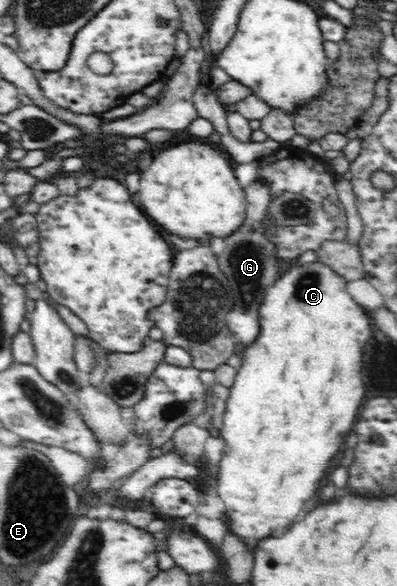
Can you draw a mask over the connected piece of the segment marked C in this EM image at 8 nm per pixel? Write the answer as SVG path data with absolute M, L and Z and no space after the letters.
M314 262L306 266L294 266L290 268L280 280L276 279L274 284L266 291L262 304L258 310L258 323L261 332L254 342L250 342L244 349L244 360L236 368L234 384L229 388L229 396L225 402L225 411L222 417L222 428L218 430L219 436L223 440L222 459L218 462L218 472L216 472L216 494L224 502L224 516L228 523L225 523L229 533L242 539L242 543L254 552L259 540L266 536L272 536L276 530L280 533L280 528L290 524L292 516L300 514L302 506L308 502L308 498L314 496L314 490L318 488L318 482L322 480L324 472L328 470L332 458L338 454L340 444L344 442L346 432L353 428L357 417L360 415L360 406L364 400L364 382L362 382L362 348L366 346L368 336L372 336L372 322L364 308L360 308L350 294L346 292L346 284L341 275L338 275L331 267L324 263Z

